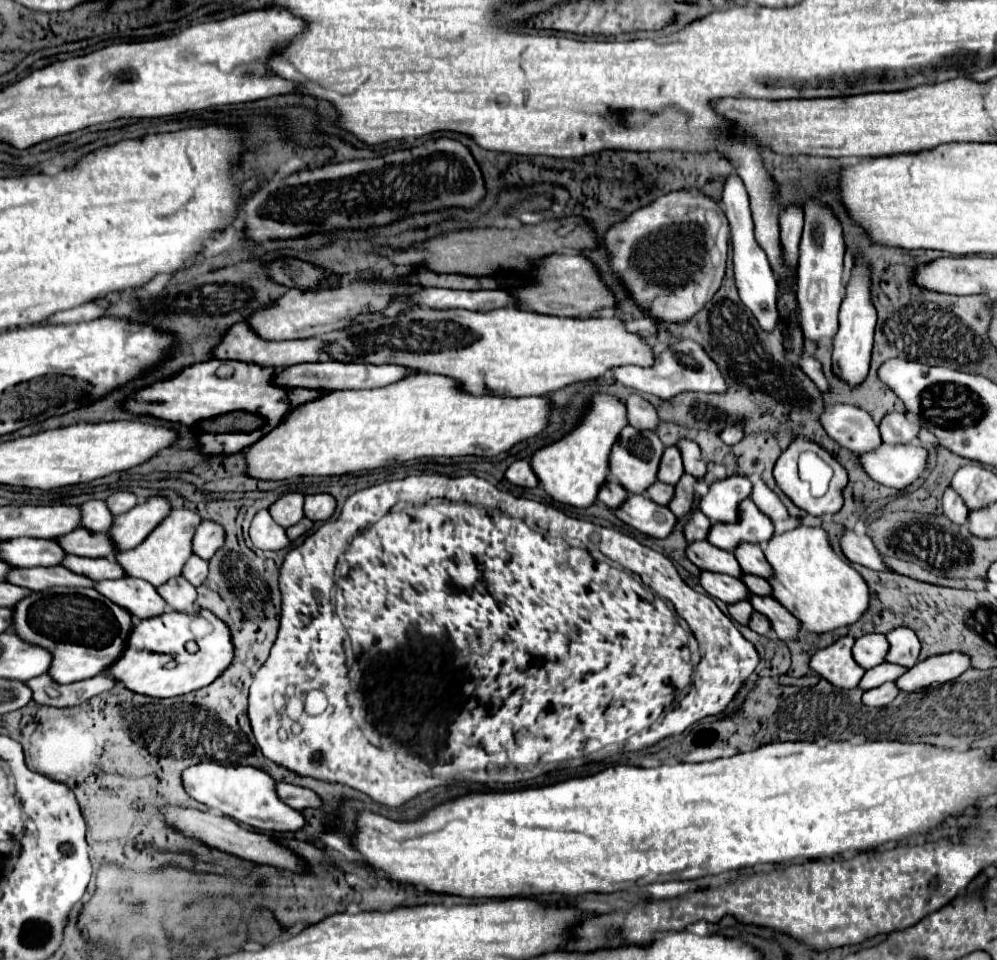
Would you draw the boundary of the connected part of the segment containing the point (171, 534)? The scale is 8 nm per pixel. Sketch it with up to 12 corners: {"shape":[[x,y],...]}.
{"shape":[[172,510],[116,556],[126,576],[162,586],[192,556],[200,516]]}

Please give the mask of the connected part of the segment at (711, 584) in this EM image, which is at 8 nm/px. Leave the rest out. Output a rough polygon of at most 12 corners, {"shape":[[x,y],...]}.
{"shape":[[702,572],[702,588],[726,604],[748,600],[740,578]]}

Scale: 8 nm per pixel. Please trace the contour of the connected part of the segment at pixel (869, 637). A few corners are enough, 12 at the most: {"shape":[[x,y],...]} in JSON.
{"shape":[[884,634],[856,638],[854,660],[862,668],[884,662],[888,640]]}

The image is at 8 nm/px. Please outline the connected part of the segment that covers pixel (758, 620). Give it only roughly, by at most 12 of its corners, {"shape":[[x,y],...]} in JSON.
{"shape":[[754,612],[748,628],[766,634],[770,630],[768,618]]}

